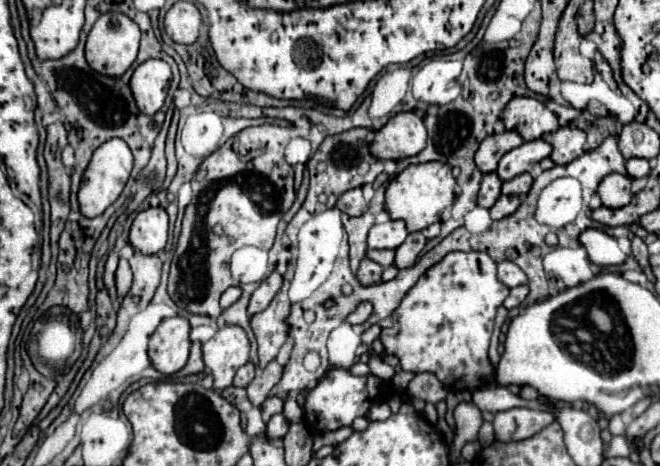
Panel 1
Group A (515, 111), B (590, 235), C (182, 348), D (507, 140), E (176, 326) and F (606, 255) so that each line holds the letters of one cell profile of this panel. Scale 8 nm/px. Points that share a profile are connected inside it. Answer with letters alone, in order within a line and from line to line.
A
B F
C E
D

